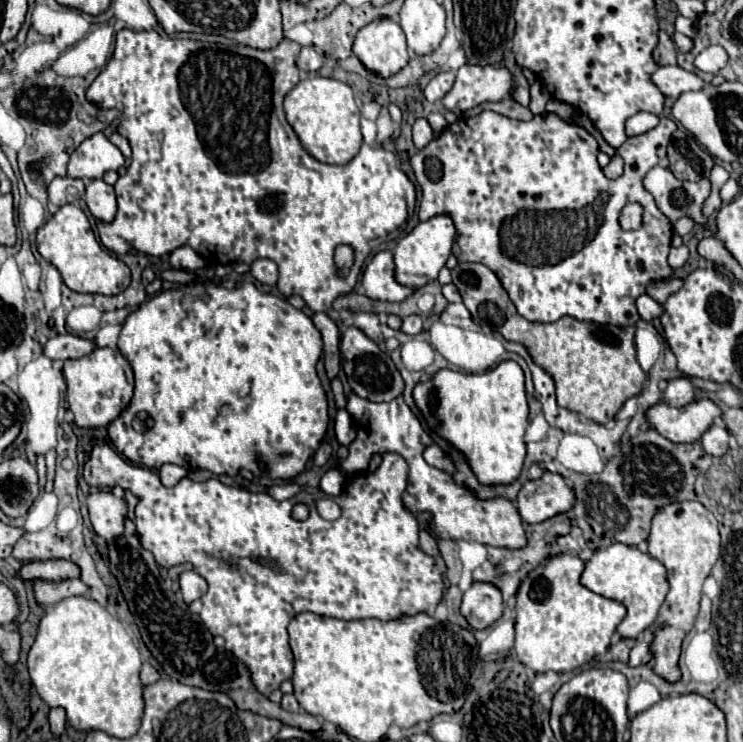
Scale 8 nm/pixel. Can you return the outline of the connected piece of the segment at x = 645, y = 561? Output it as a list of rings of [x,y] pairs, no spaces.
[[[611,544],[609,548],[599,548],[585,562],[581,584],[595,594],[621,602],[627,608],[627,616],[617,628],[621,638],[637,638],[645,628],[649,628],[655,622],[657,612],[669,590],[665,566],[649,554],[643,554],[637,548],[625,544]]]

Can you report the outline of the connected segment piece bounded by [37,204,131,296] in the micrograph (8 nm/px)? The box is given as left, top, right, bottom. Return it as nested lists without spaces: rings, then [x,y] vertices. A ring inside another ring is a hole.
[[[73,204],[61,206],[57,214],[53,214],[45,222],[45,226],[37,230],[37,252],[59,270],[63,282],[73,292],[115,296],[115,294],[121,294],[129,286],[131,272],[125,266],[125,262],[109,256],[99,246],[99,242],[95,240],[95,234],[91,232],[89,218],[85,216],[81,208]]]

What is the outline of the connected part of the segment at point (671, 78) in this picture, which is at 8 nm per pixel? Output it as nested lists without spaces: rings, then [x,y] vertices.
[[[661,66],[651,78],[659,86],[659,90],[673,100],[681,96],[681,92],[701,90],[705,86],[705,82],[697,74],[687,72],[681,66]]]

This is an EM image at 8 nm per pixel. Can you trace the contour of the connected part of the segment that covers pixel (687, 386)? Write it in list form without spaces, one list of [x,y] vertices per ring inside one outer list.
[[[673,378],[673,380],[669,380],[669,386],[663,392],[663,400],[669,406],[675,406],[675,408],[687,406],[689,402],[693,402],[693,384],[689,382],[689,378]]]

